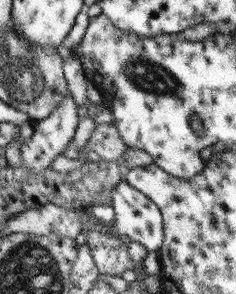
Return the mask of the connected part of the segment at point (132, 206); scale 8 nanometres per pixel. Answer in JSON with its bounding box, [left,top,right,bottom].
[111,182,164,251]

